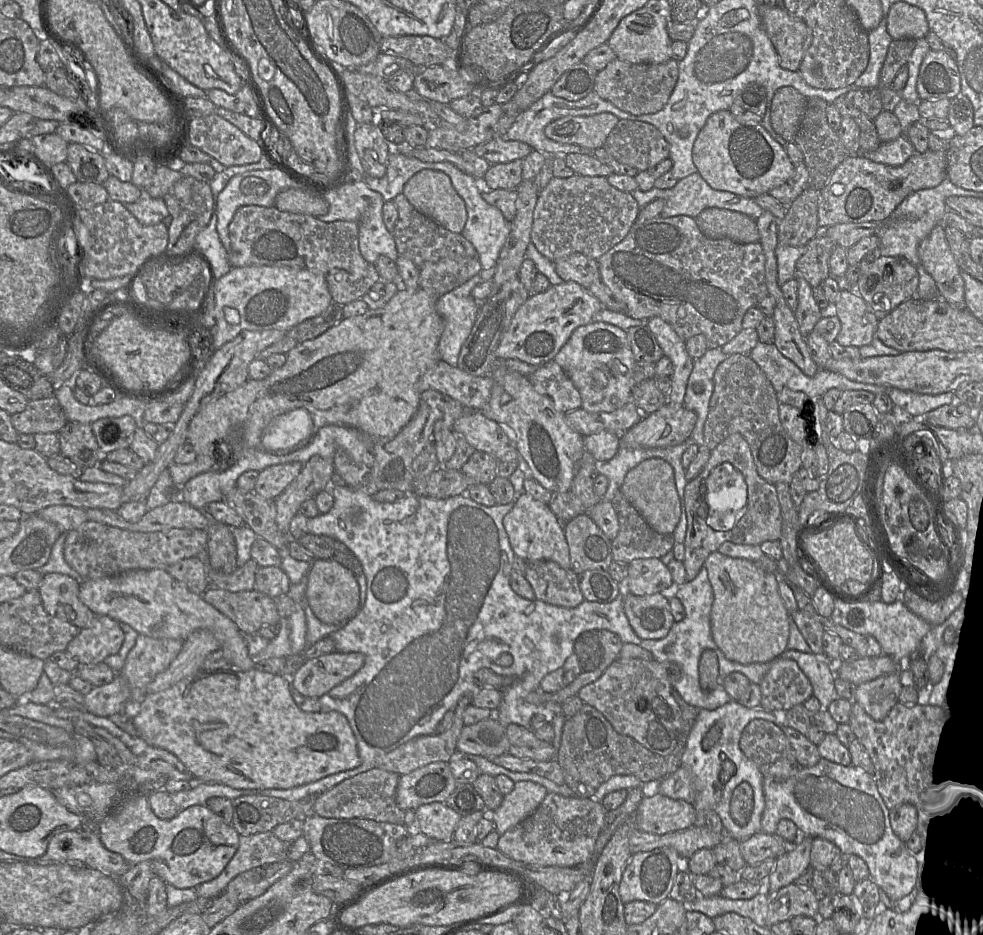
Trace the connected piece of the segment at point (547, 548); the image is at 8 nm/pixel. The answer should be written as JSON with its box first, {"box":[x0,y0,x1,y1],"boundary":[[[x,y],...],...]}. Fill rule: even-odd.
{"box":[503,492,571,569],"boundary":[[[526,492],[517,495],[513,508],[503,518],[503,526],[515,555],[525,561],[553,561],[563,569],[571,569],[569,548],[562,522],[547,504],[535,500]]]}

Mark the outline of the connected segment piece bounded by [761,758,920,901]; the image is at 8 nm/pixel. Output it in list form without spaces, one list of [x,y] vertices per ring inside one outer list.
[[[821,758],[816,765],[800,768],[794,776],[785,781],[777,782],[764,778],[763,794],[765,800],[761,818],[763,832],[775,834],[779,820],[791,820],[797,826],[800,835],[824,838],[835,844],[842,853],[860,856],[868,866],[869,878],[895,901],[916,889],[920,877],[918,853],[893,832],[889,809],[878,792],[873,776],[863,768],[852,764],[844,766]]]

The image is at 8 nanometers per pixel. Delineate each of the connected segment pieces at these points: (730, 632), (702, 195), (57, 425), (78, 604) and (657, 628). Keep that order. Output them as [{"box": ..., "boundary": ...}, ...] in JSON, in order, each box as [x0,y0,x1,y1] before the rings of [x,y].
[{"box":[704,552,789,664],"boundary":[[[712,552],[704,563],[714,601],[710,624],[713,641],[728,660],[740,664],[772,661],[787,649],[789,619],[779,594],[778,571],[766,573],[753,561]]]},{"box":[631,172,764,220],"boundary":[[[698,172],[679,180],[677,184],[670,189],[658,189],[653,187],[647,192],[637,189],[631,194],[637,201],[640,209],[648,205],[653,200],[659,198],[663,199],[665,204],[659,214],[662,218],[669,218],[677,215],[685,215],[695,218],[703,210],[716,207],[741,212],[756,220],[764,211],[752,198],[743,197],[728,191],[713,189]]]},{"box":[11,396,67,434],"boundary":[[[54,396],[28,401],[22,412],[11,415],[11,423],[18,434],[58,433],[67,422]]]},{"box":[38,573,97,627],"boundary":[[[60,573],[42,578],[38,592],[44,610],[53,617],[78,627],[87,627],[97,616],[79,599],[80,581]]]},{"box":[623,593,675,639],"boundary":[[[660,593],[623,595],[623,607],[634,632],[641,639],[663,639],[675,623],[667,597]]]}]

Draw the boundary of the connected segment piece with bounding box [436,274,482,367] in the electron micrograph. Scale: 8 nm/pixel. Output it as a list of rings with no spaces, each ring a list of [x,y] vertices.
[[[477,274],[436,302],[436,310],[444,321],[438,345],[439,355],[442,361],[451,366],[458,365],[461,347],[476,321],[480,303],[473,298],[472,291],[481,282],[481,277]]]

